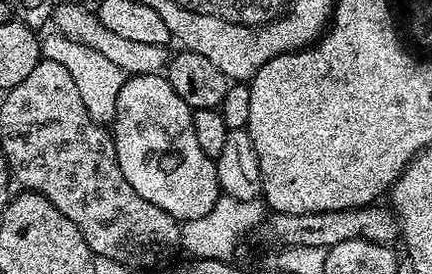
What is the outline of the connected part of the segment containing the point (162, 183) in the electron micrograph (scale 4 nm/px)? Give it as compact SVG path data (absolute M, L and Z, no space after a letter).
M141 74L124 79L121 92L117 94L117 110L113 121L117 162L121 166L121 174L125 174L125 182L129 182L129 186L133 186L133 190L137 190L137 194L141 194L145 202L161 206L165 214L180 222L201 218L201 214L209 214L209 210L213 210L221 195L214 159L207 156L197 143L192 111L177 95L177 90L169 86L166 75Z

